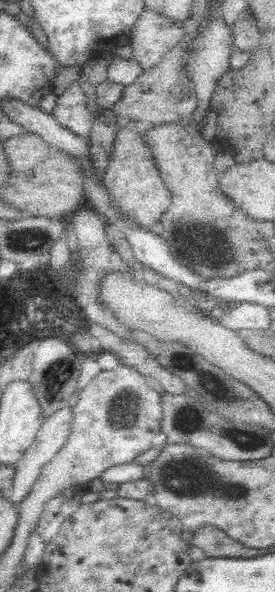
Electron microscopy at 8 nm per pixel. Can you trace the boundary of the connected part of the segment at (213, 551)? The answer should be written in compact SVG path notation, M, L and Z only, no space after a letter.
M203 523L193 531L191 545L200 547L207 557L241 558L241 553L249 553L244 544L231 539L212 523Z

